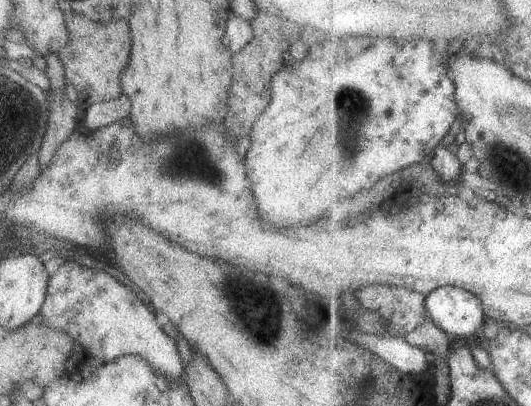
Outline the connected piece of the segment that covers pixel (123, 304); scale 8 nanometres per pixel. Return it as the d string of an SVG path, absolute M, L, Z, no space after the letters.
M62 260L58 269L48 278L44 303L34 321L46 327L65 331L73 341L72 358L78 366L97 366L126 355L135 355L144 360L158 375L168 381L178 381L184 373L183 361L172 337L164 334L155 322L154 314L142 306L142 302L120 282L116 282L106 272L90 270L74 262Z

